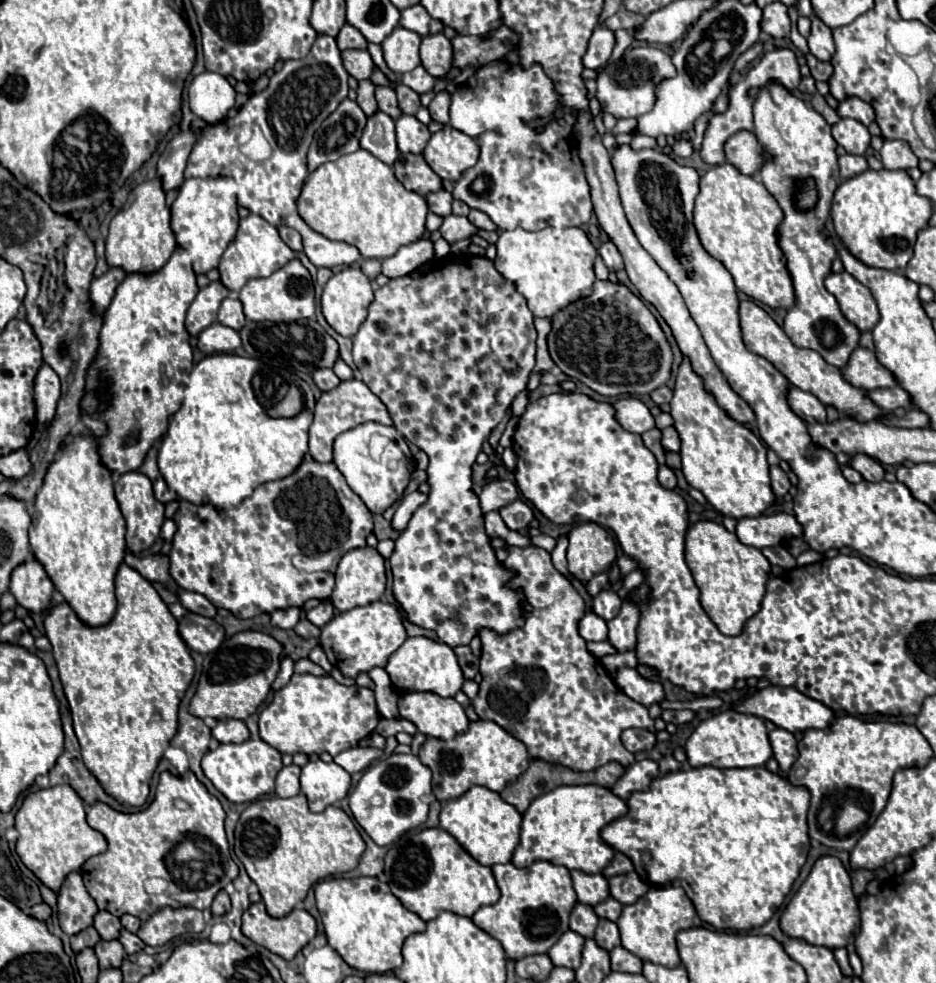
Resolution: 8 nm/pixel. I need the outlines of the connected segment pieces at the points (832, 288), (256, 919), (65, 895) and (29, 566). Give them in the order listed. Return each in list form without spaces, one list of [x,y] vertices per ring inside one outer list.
[[[830,273],[824,281],[826,289],[836,297],[844,317],[862,333],[870,331],[878,321],[878,307],[872,293],[850,273]]]
[[[258,901],[258,903],[252,903],[244,915],[242,915],[242,933],[252,939],[254,943],[270,949],[272,953],[284,957],[284,959],[292,959],[304,945],[308,945],[314,935],[316,935],[316,919],[306,911],[306,909],[294,909],[292,913],[288,913],[286,917],[280,917],[280,919],[274,919],[266,913],[264,909],[264,903]]]
[[[72,871],[58,891],[58,921],[62,931],[68,935],[82,931],[84,927],[92,925],[96,911],[98,905],[86,891],[82,875],[78,871]]]
[[[36,557],[28,559],[26,563],[20,563],[10,577],[10,591],[14,593],[18,605],[26,607],[28,611],[40,613],[50,605],[54,583],[48,577],[42,563],[38,563]]]

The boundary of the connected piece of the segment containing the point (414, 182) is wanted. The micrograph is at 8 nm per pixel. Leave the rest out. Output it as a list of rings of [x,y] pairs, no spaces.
[[[400,153],[394,163],[394,171],[396,171],[398,181],[414,193],[426,195],[442,187],[442,179],[428,167],[422,155],[414,155],[414,153],[402,155]]]

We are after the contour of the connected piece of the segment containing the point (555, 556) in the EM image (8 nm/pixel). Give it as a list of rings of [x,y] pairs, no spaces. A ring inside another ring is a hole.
[[[561,536],[561,548],[560,546],[556,546],[554,550],[551,552],[551,558],[554,567],[562,573],[567,579],[572,580],[572,575],[568,571],[567,568],[567,559],[566,559],[566,550],[568,547],[568,538],[567,536]]]

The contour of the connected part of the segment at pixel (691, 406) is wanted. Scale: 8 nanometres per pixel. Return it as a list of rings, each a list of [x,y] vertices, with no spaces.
[[[682,359],[674,385],[674,397],[670,401],[670,415],[674,429],[680,435],[682,449],[682,473],[690,487],[704,493],[704,497],[726,517],[758,517],[774,503],[770,487],[770,467],[766,461],[766,445],[742,423],[734,423],[722,407],[718,407],[714,395],[706,391],[702,379],[694,375],[690,359]]]

